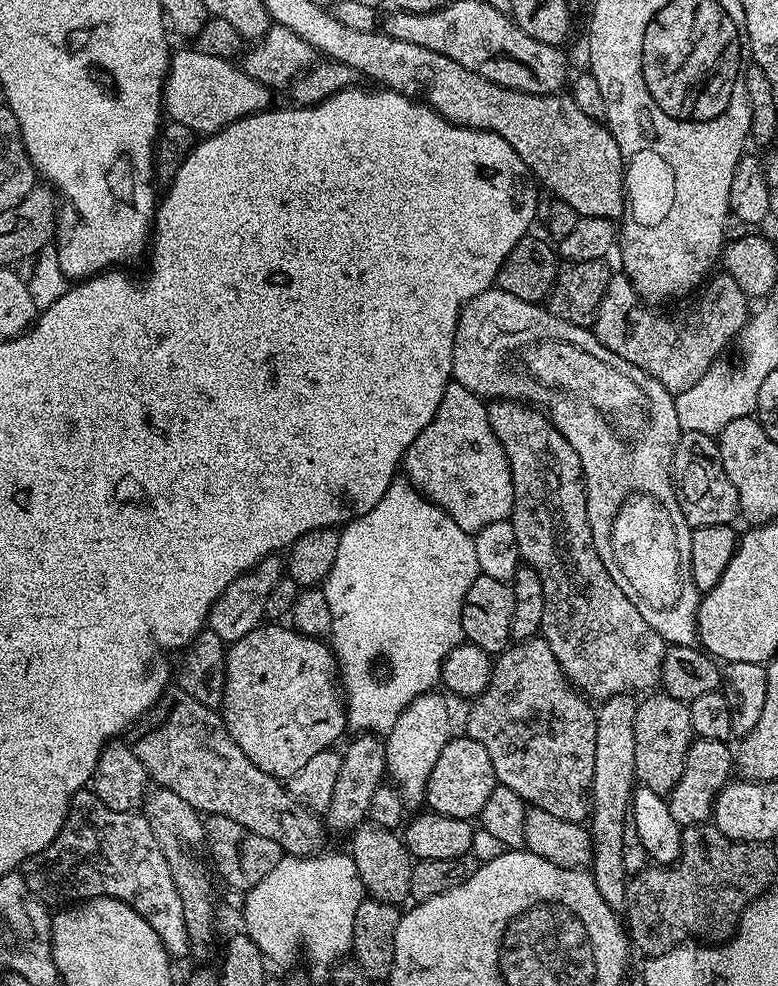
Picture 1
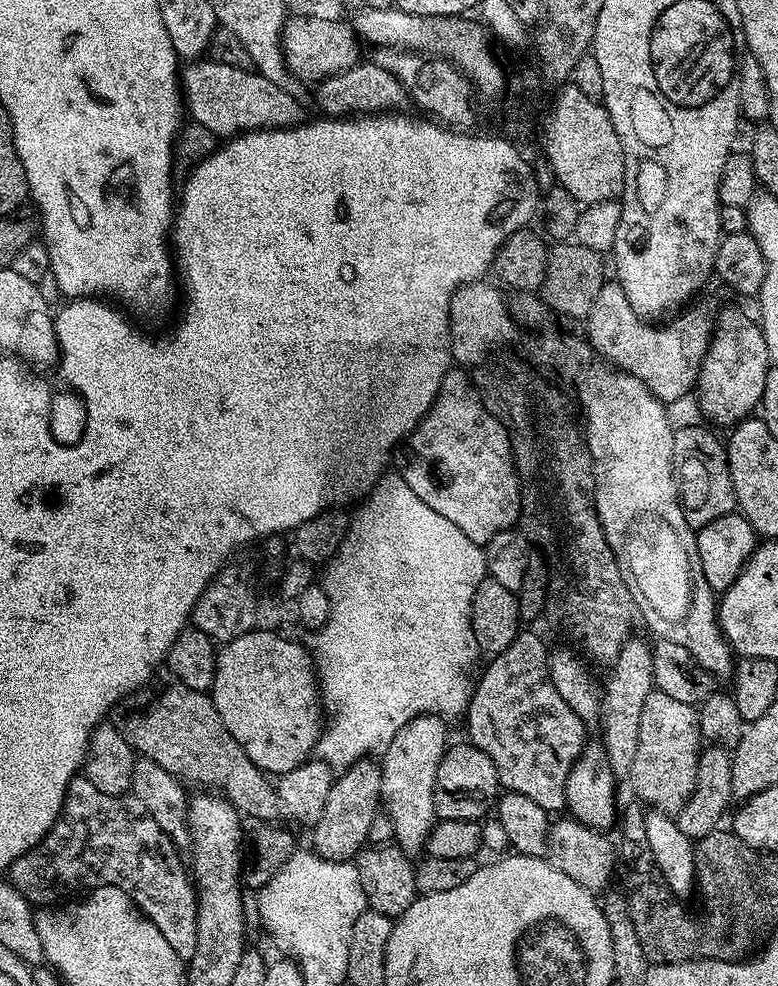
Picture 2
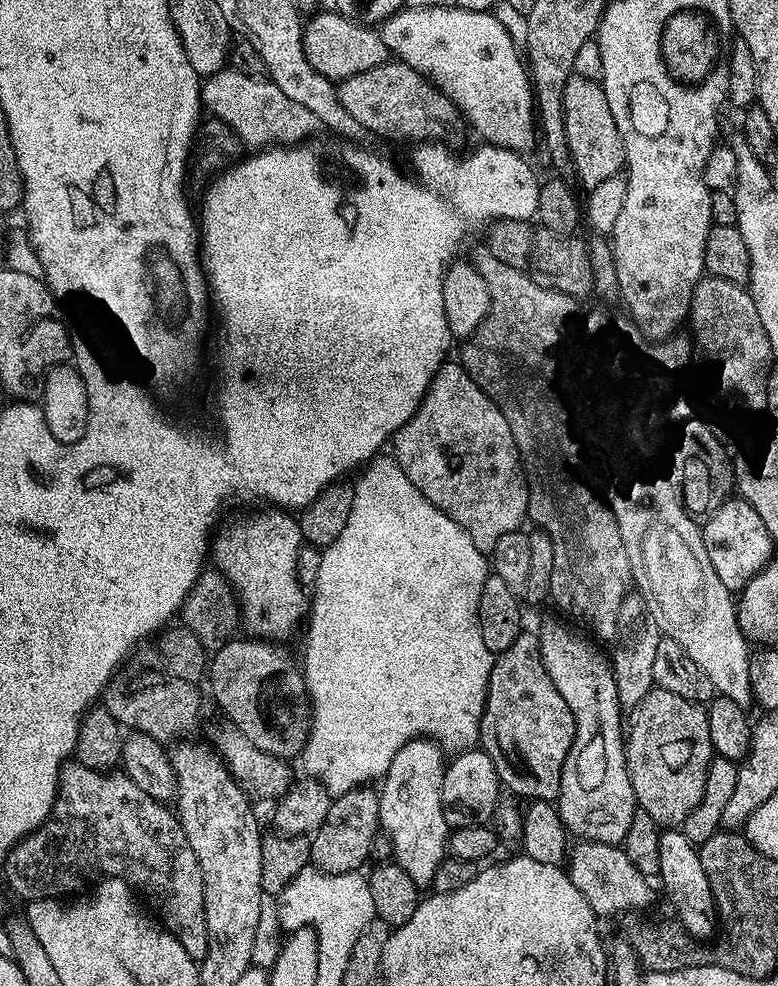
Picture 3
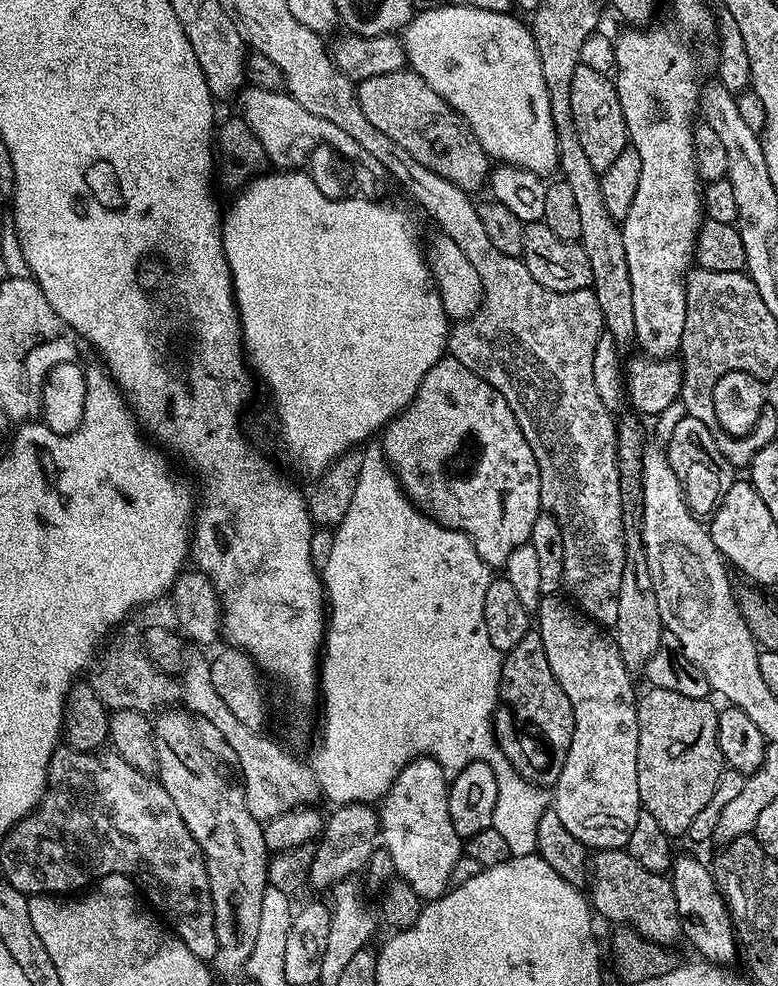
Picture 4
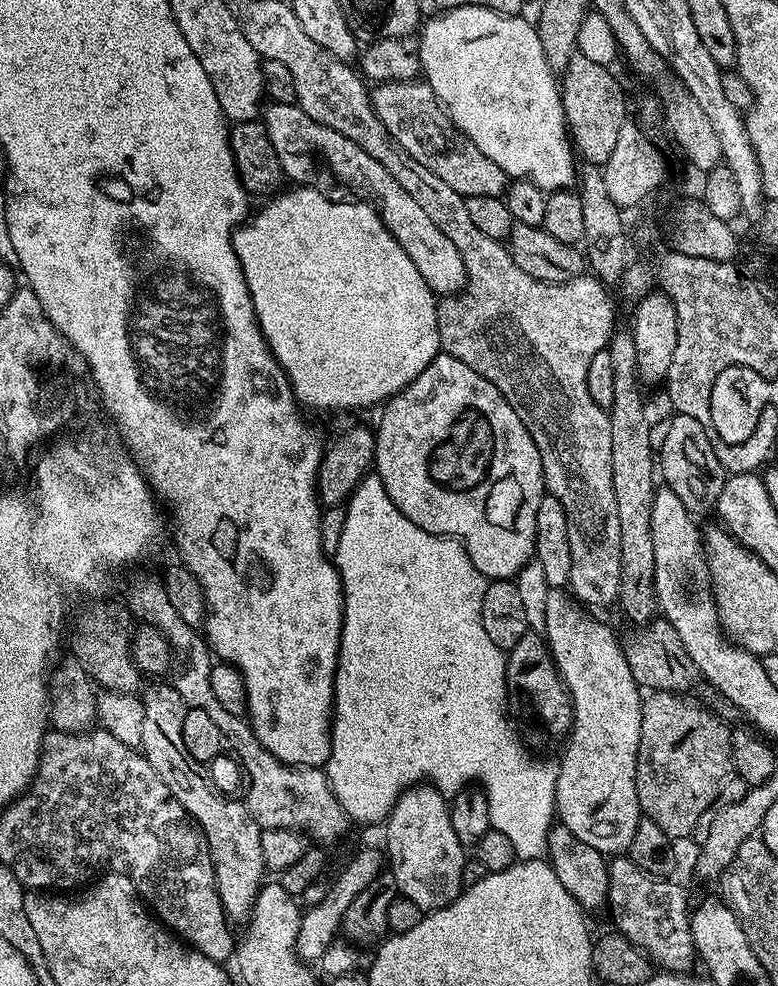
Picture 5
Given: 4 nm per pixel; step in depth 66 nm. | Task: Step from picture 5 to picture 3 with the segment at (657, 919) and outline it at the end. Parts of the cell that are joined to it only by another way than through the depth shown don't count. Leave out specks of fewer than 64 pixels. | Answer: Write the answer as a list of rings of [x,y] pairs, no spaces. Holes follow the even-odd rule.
[[[581,839],[571,845],[566,856],[566,871],[570,882],[578,886],[578,894],[586,898],[597,917],[616,916],[619,912],[632,912],[635,908],[644,908],[652,900],[652,888],[649,877],[643,876],[626,858],[623,847],[603,844],[598,841]]]

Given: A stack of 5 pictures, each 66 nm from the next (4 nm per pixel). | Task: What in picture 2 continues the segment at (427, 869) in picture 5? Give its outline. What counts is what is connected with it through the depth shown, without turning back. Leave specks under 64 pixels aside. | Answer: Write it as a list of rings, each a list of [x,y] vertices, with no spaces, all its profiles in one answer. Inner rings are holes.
[[[438,716],[414,718],[402,726],[398,734],[394,734],[379,761],[382,774],[380,798],[383,811],[393,820],[395,847],[412,858],[419,857],[425,851],[432,826],[438,820],[434,806],[434,786],[438,766],[450,744],[448,728],[444,724],[447,723]]]

